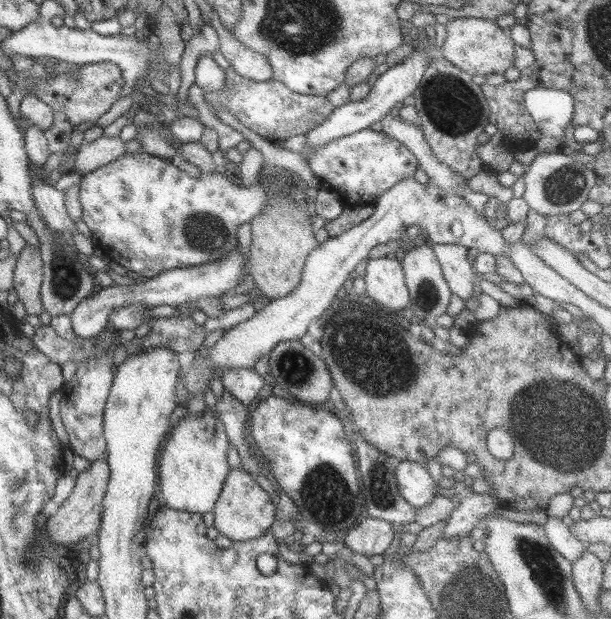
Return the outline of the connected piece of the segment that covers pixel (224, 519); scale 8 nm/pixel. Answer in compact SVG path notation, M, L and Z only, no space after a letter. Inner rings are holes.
M228 469L222 489L216 497L216 503L211 510L214 515L214 528L217 534L222 534L230 540L246 541L260 536L270 526L275 517L275 505L270 496L246 473L239 469Z

